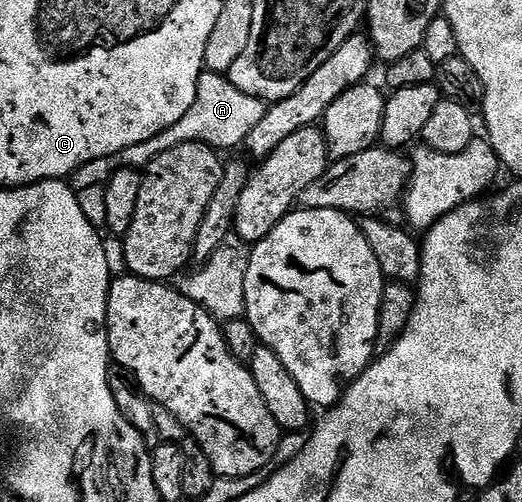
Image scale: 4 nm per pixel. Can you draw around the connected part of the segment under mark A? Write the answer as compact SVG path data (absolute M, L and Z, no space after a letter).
M204 71L199 76L197 83L197 99L173 127L169 127L165 132L157 134L153 139L145 143L137 143L137 147L129 147L121 151L117 157L106 157L105 159L93 159L93 163L85 163L78 171L71 174L69 184L76 193L85 191L85 187L106 186L111 174L124 167L146 170L147 164L157 155L169 151L169 147L177 147L181 143L201 143L210 145L216 151L223 149L235 149L246 142L249 131L261 123L267 111L268 102L253 95L245 95L237 87L233 87L230 76L222 73L208 73Z

